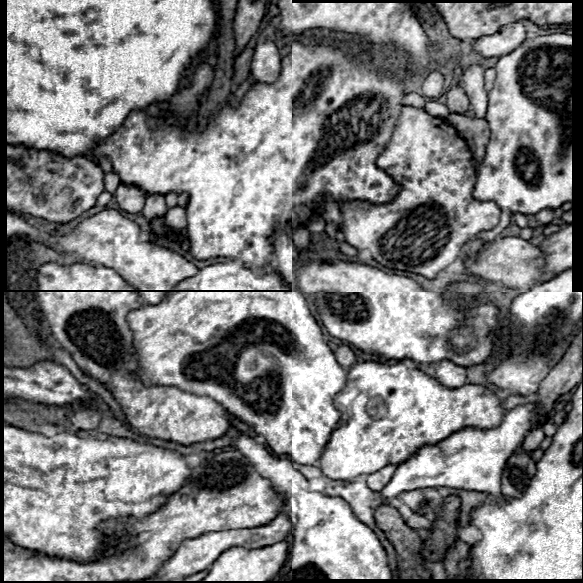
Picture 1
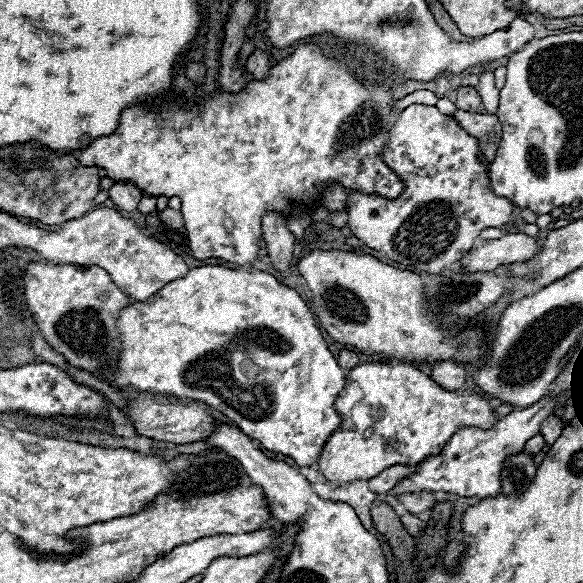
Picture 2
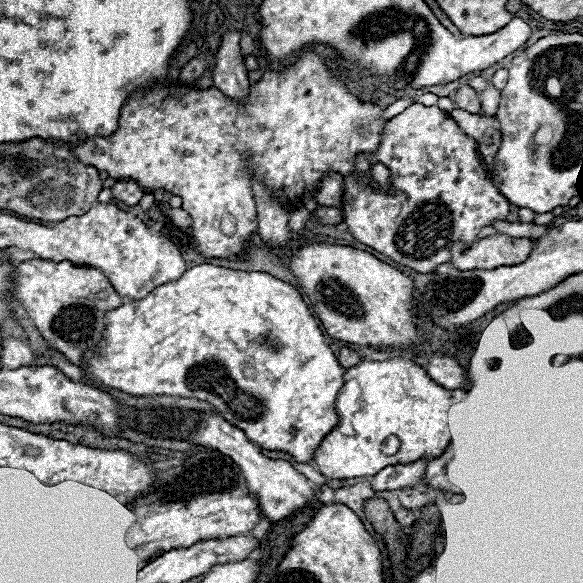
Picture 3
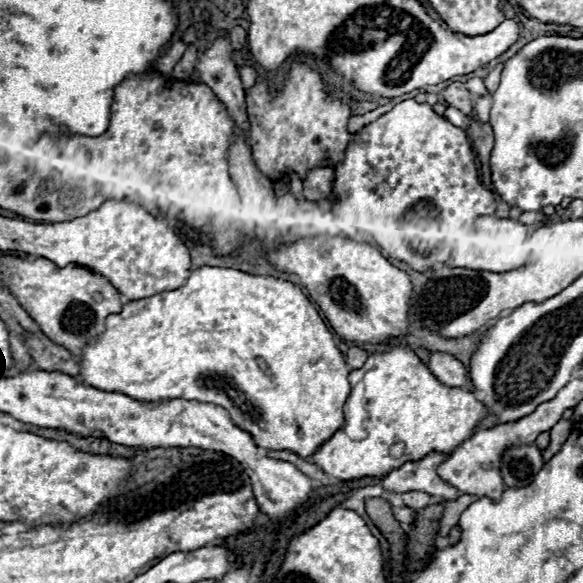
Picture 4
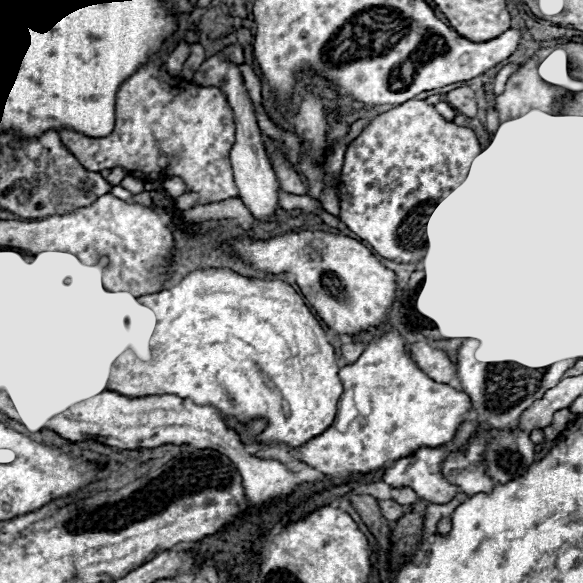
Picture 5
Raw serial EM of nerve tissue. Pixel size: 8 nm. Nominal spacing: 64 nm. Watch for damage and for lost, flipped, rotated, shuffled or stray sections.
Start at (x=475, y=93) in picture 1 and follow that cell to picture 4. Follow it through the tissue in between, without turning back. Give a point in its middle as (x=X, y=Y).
(x=483, y=106)

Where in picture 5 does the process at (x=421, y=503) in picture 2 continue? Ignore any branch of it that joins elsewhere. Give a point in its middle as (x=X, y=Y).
(x=404, y=495)

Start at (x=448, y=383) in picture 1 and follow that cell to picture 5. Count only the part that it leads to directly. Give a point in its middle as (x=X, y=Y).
(x=437, y=365)

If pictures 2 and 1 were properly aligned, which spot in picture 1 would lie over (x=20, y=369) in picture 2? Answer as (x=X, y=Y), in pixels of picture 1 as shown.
(x=23, y=366)

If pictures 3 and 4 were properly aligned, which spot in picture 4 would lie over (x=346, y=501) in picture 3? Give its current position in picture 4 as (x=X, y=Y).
(x=354, y=503)

